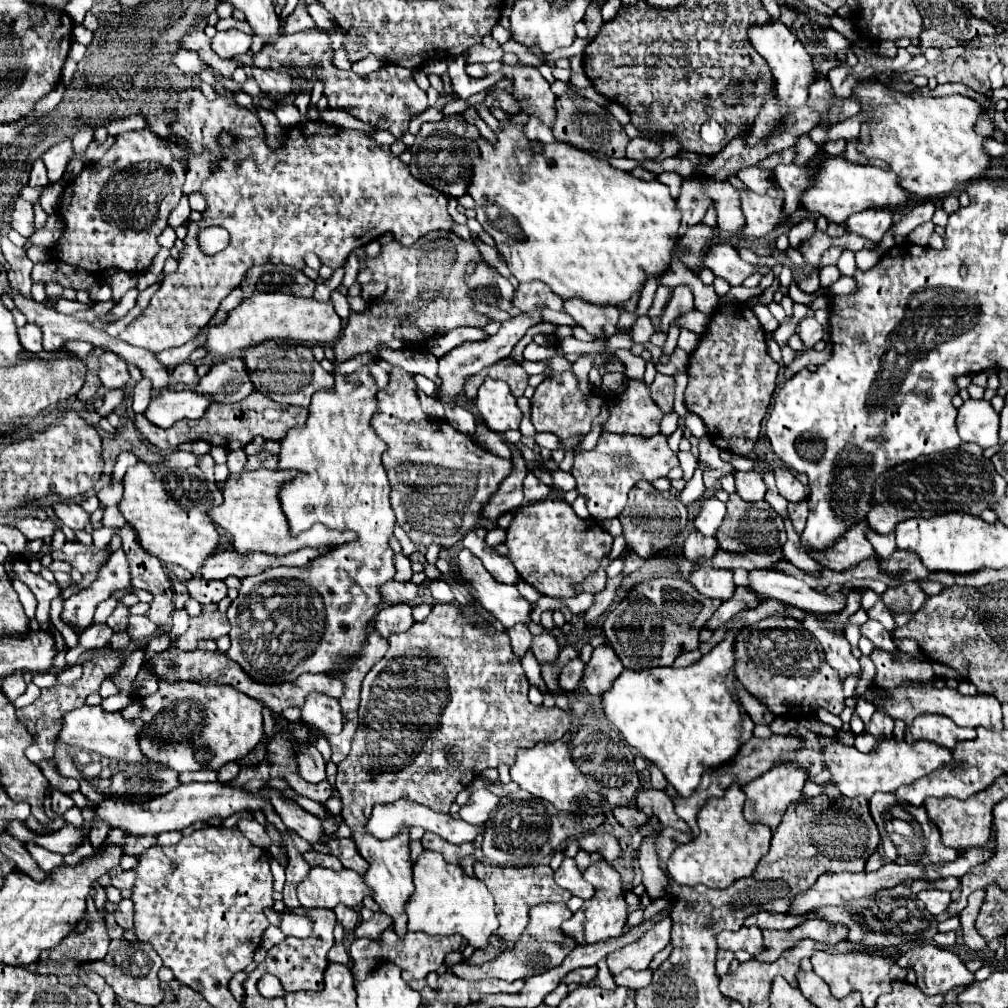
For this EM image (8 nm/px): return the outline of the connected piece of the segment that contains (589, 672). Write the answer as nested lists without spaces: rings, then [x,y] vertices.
[[[610,645],[596,647],[592,653],[592,659],[588,661],[588,667],[584,671],[584,685],[594,695],[600,699],[600,695],[610,687],[610,683],[622,673],[622,661],[614,653]]]

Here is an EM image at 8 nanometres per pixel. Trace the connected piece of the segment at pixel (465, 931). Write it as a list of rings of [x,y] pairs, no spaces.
[[[422,851],[412,867],[416,891],[406,905],[408,931],[424,931],[428,935],[460,933],[472,947],[484,947],[488,937],[498,929],[494,899],[488,887],[480,879],[468,877],[458,863],[444,861],[442,853],[436,851]]]

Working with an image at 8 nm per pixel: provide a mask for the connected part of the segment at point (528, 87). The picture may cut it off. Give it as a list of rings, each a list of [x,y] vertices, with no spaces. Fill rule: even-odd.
[[[518,65],[514,67],[512,83],[516,87],[514,97],[520,103],[522,111],[540,117],[546,125],[552,125],[556,117],[554,111],[556,95],[550,91],[550,83],[540,75],[540,71],[536,67]]]

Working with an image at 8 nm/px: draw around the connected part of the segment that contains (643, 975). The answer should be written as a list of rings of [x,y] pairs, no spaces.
[[[640,971],[640,973],[620,973],[614,977],[618,987],[627,987],[632,990],[638,990],[646,987],[652,979],[652,971]]]

